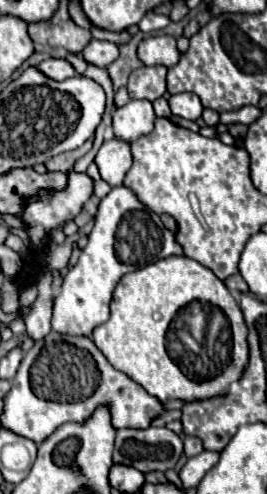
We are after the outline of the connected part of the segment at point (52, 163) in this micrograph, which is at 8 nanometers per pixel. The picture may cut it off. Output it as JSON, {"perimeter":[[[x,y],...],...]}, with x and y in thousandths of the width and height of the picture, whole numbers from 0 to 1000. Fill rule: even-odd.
{"perimeter":[[[337,279],[292,302],[243,308],[199,318],[169,328],[169,336],[184,346],[251,348],[273,340],[292,320],[315,316],[348,296],[348,279]]]}

